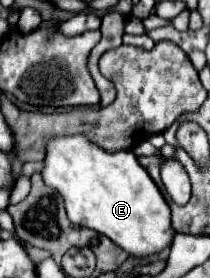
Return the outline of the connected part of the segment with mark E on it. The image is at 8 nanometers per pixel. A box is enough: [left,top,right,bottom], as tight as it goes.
[42,135,176,259]

